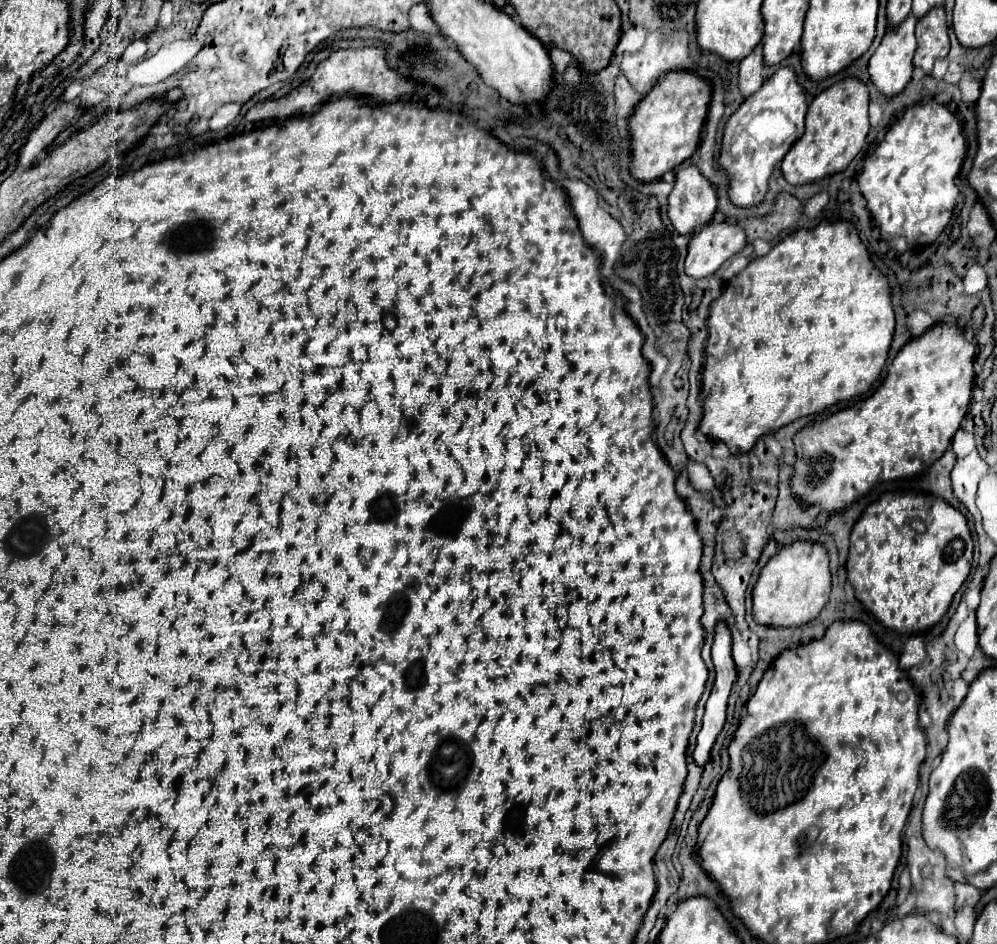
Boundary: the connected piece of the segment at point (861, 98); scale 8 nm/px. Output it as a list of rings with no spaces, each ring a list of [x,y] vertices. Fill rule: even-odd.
[[[845,80],[821,92],[807,110],[805,134],[801,136],[801,140],[797,140],[797,144],[785,154],[781,162],[785,180],[793,186],[801,186],[843,172],[849,166],[849,162],[859,154],[869,134],[867,106],[867,86],[863,86],[857,80]]]

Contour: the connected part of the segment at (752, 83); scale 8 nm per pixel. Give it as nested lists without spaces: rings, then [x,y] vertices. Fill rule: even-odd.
[[[757,44],[753,54],[741,60],[739,68],[739,90],[743,98],[749,98],[753,92],[757,92],[763,84],[765,66],[763,66],[763,46]]]

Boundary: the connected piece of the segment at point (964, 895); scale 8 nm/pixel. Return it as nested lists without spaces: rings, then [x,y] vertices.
[[[955,884],[955,910],[961,910],[965,906],[975,906],[981,898],[981,892],[971,884]]]

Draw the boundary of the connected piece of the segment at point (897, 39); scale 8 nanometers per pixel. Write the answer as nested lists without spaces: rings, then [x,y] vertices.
[[[909,16],[899,28],[895,28],[895,32],[887,30],[881,46],[869,60],[869,78],[885,98],[901,94],[911,80],[913,54],[917,48],[915,24],[917,18]]]

